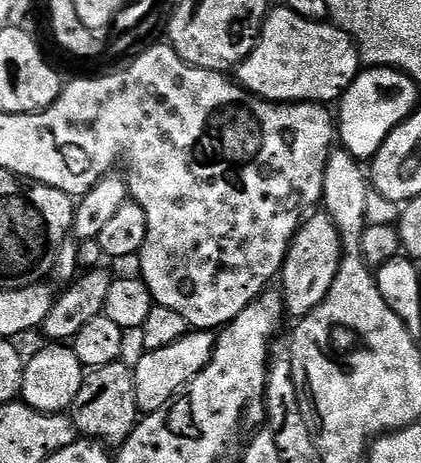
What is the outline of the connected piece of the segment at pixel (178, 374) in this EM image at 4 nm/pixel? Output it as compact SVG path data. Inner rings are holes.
M191 329L185 337L173 341L173 345L165 345L165 349L143 351L140 359L133 363L135 393L140 412L150 413L168 406L178 396L175 394L178 391L180 394L191 379L197 377L197 373L201 373L205 365L209 365L213 357L216 338L215 331Z

